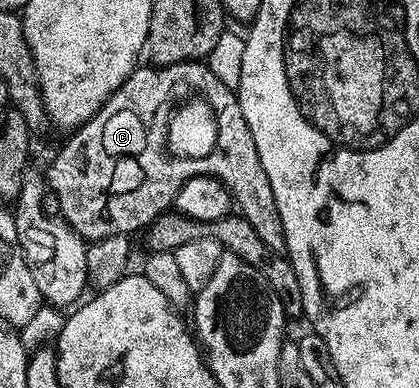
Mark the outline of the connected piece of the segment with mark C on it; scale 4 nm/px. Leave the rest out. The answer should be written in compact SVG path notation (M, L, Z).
M202 60L177 62L171 66L145 65L133 70L118 91L67 137L71 138L51 160L50 171L45 171L44 177L58 198L66 225L87 243L117 234L134 236L137 230L138 233L145 231L150 223L174 206L174 197L184 183L208 174L211 178L219 178L228 187L237 213L256 228L260 240L264 240L268 248L285 251L280 208L276 208L268 172L264 172L264 164L260 164L260 152L256 152L256 140L252 140L237 93L225 87Z

